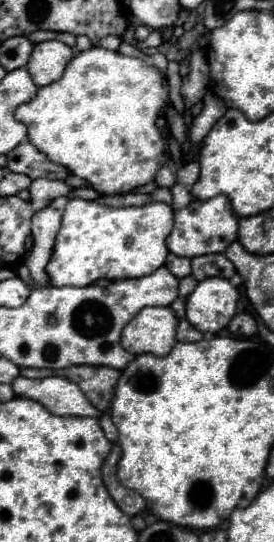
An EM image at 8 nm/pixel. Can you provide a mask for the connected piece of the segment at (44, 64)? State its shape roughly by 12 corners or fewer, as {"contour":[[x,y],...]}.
{"contour":[[61,41],[35,45],[27,71],[35,85],[57,81],[73,59]]}

